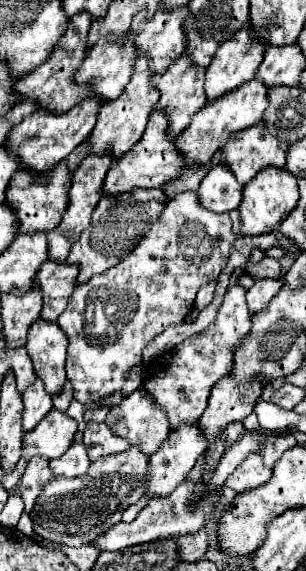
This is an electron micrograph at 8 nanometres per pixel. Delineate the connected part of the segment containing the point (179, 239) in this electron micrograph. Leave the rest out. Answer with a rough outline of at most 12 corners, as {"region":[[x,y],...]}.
{"region":[[196,192],[124,262],[78,284],[58,326],[90,404],[184,324],[234,242]]}

